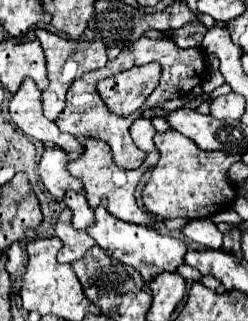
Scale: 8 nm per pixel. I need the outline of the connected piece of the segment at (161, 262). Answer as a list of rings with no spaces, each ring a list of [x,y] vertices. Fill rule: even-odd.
[[[104,205],[96,207],[96,223],[92,227],[88,227],[88,235],[94,237],[96,245],[106,249],[114,259],[138,269],[142,273],[144,281],[152,281],[152,277],[166,273],[166,271],[178,271],[178,267],[184,263],[184,255],[188,251],[184,241],[166,237],[150,227],[120,221],[116,217],[112,217]]]

